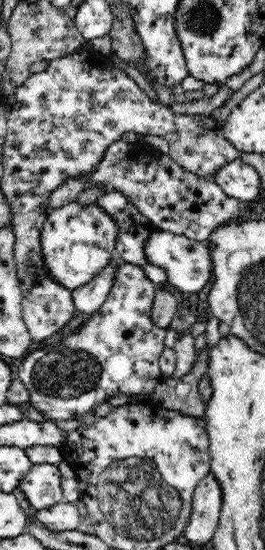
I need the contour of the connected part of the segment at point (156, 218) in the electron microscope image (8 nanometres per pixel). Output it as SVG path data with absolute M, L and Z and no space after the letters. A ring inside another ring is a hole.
M121 139L107 147L95 173L87 177L69 177L61 187L49 193L49 201L43 208L53 211L75 200L80 191L93 186L105 188L107 192L117 190L125 194L129 202L159 229L204 243L219 225L243 217L249 211L244 201L229 197L214 181L183 169L170 154L161 154L147 143L133 144Z

